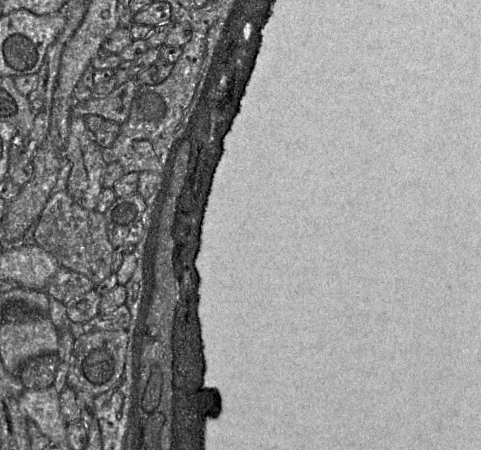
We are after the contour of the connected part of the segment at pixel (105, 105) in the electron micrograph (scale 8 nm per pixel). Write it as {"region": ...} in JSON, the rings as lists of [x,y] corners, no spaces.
{"region":[[[129,79],[108,95],[92,96],[85,101],[75,101],[71,107],[71,117],[98,115],[104,120],[121,125],[128,118],[139,85],[136,79]]]}

